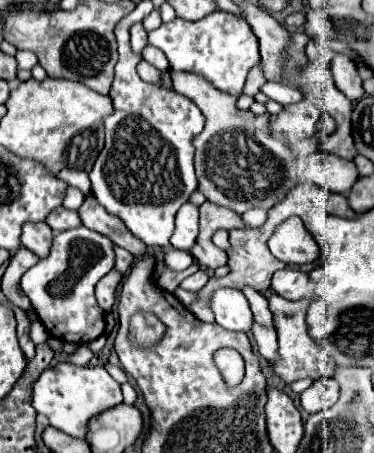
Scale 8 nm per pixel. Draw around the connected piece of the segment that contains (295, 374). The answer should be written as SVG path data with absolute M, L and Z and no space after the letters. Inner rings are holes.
M270 294L268 304L270 304L270 312L274 316L274 326L278 332L278 358L270 362L272 372L280 376L286 384L292 384L294 380L302 380L302 378L312 378L312 380L332 378L334 364L326 364L326 372L322 372L324 364L320 360L320 348L308 332L306 310L310 300L284 300L278 294Z

